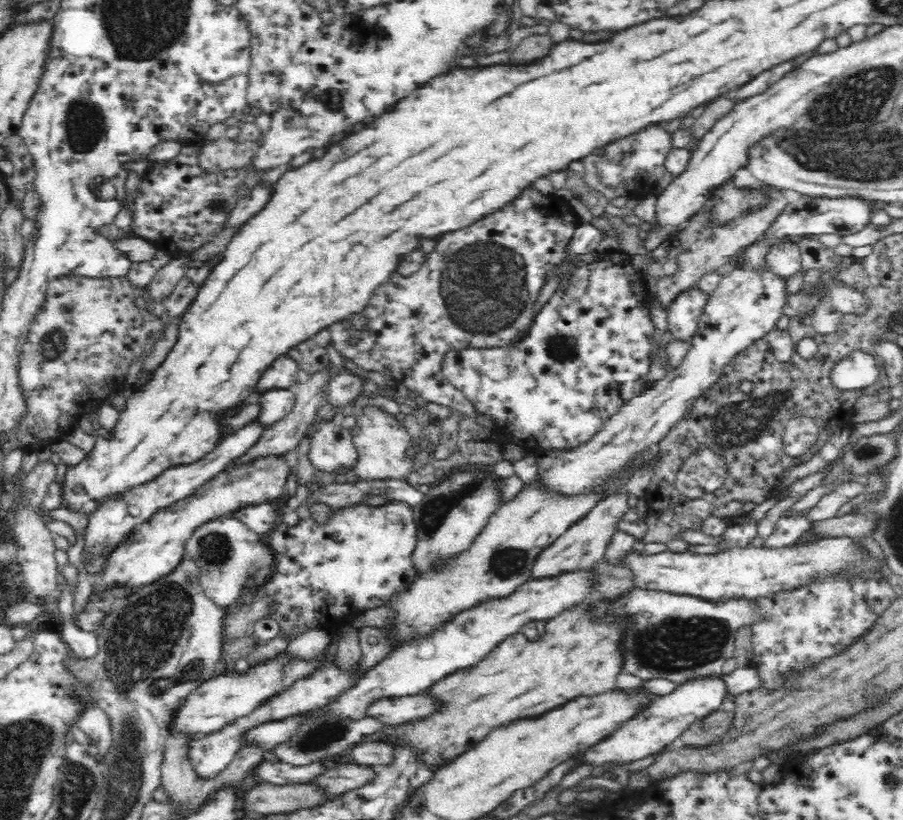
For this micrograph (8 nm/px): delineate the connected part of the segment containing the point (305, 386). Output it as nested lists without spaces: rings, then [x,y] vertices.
[[[316,372],[316,374],[309,374],[306,382],[290,386],[291,391],[295,394],[295,403],[292,410],[282,420],[265,427],[260,433],[259,439],[256,439],[255,443],[251,447],[248,447],[248,450],[244,454],[233,458],[227,468],[250,464],[250,462],[254,462],[258,458],[264,458],[264,456],[279,456],[296,448],[298,442],[304,438],[309,424],[316,420],[317,410],[325,398],[328,382],[330,382],[330,378],[318,378],[318,372]]]

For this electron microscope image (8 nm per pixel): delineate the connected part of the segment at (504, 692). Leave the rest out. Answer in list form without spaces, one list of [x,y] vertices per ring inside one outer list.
[[[594,596],[587,602],[563,610],[558,616],[547,619],[544,634],[534,642],[529,642],[520,632],[512,637],[506,637],[481,661],[437,680],[422,692],[425,696],[436,700],[434,714],[398,726],[384,724],[384,728],[376,738],[394,747],[414,749],[419,753],[419,760],[426,766],[435,768],[468,752],[474,747],[472,742],[482,742],[498,726],[508,726],[510,722],[520,718],[540,717],[580,695],[590,696],[614,689],[616,677],[621,673],[621,652],[618,647],[621,628],[616,624],[608,624],[608,620],[614,619],[606,619],[606,603],[602,598]]]

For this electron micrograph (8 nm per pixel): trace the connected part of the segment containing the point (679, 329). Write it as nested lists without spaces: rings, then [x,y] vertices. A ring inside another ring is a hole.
[[[697,287],[681,293],[667,312],[667,328],[673,338],[690,340],[698,330],[700,316],[704,312],[709,294]]]

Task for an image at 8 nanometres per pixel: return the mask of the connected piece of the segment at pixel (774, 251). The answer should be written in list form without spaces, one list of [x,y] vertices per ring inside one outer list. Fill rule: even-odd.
[[[795,240],[776,243],[768,254],[767,270],[784,279],[802,272],[799,244]]]

